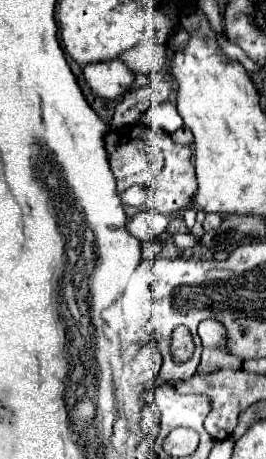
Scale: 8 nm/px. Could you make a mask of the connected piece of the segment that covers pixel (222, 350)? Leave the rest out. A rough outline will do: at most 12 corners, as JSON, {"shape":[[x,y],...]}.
{"shape":[[208,318],[198,326],[200,372],[238,370],[226,346],[226,328]]}

